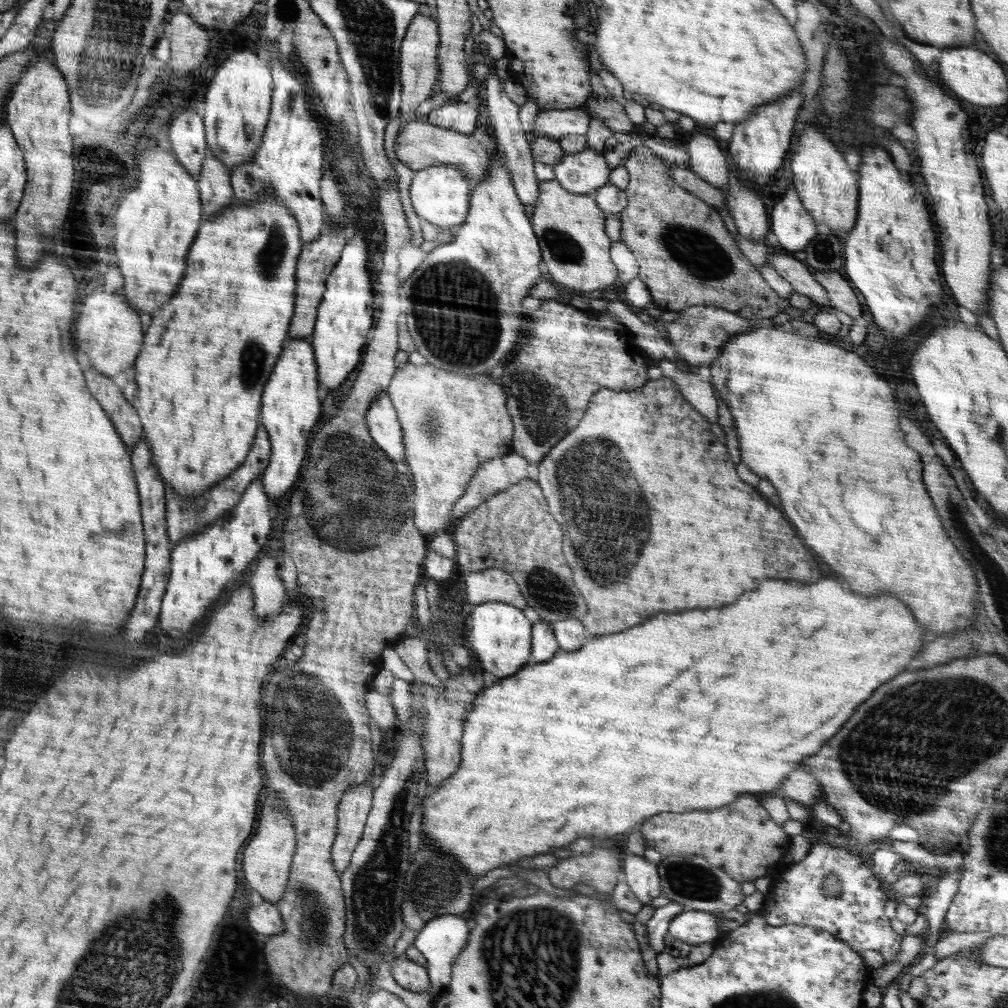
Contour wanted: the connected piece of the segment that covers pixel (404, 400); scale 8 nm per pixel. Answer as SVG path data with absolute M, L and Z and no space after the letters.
M408 362L395 369L387 395L397 410L403 430L404 461L410 468L416 495L414 524L428 538L444 533L452 521L454 503L464 494L478 467L486 460L500 458L512 451L514 423L507 409L506 393L490 374L466 376L428 363L414 365Z

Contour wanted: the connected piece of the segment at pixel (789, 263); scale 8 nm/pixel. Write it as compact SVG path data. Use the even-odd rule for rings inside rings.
M771 251L768 265L772 266L778 275L788 281L794 291L810 298L814 305L823 309L831 308L826 289L816 282L813 271L795 259L791 253L776 254Z

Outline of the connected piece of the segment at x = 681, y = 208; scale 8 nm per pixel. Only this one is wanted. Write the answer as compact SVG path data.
M640 145L632 150L630 156L626 158L623 165L629 172L629 183L623 190L626 193L628 204L626 208L624 208L624 212L620 214L620 221L622 222L620 239L626 246L628 246L628 248L630 248L630 250L632 250L634 256L637 258L636 262L638 262L639 266L639 276L637 278L646 284L646 287L648 287L648 290L650 291L652 301L661 311L666 312L670 310L672 312L678 312L685 308L690 308L691 306L708 305L736 313L740 318L749 319L751 321L757 318L770 319L776 316L779 312L784 312L786 306L789 306L787 299L782 299L778 293L764 281L759 269L756 268L756 266L753 266L745 257L745 254L739 250L738 244L736 244L736 239L730 232L728 232L720 214L717 213L715 208L706 205L701 199L698 199L697 196L694 196L685 188L678 186L673 181L672 175L669 173L669 168L671 168L670 163L661 157L658 157L651 148L646 145Z

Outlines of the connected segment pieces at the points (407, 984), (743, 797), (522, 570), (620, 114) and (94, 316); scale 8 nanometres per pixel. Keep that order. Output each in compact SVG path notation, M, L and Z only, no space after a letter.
M406 955L390 958L391 972L396 982L412 992L424 992L429 986L429 976L426 967L416 964Z
M741 794L734 802L716 809L694 810L688 814L658 814L654 818L648 818L640 832L646 838L646 846L660 852L663 857L668 855L680 856L702 856L710 864L721 868L730 878L737 880L740 884L766 876L768 868L778 863L780 858L791 846L791 836L784 832L782 826L772 821L762 802L754 799L752 794Z
M532 479L520 480L517 484L511 485L504 491L498 491L496 494L491 495L490 498L486 499L484 502L480 503L474 510L467 512L460 522L459 528L454 530L454 540L456 545L456 556L454 560L458 562L458 566L462 566L465 572L470 572L472 570L488 570L489 568L499 568L500 570L506 571L511 574L511 577L516 581L516 584L521 590L522 596L526 599L527 606L533 608L539 615L542 621L547 623L560 622L561 620L568 620L570 618L581 620L581 618L587 613L587 604L584 598L578 594L578 588L573 581L573 572L563 555L562 543L563 543L563 532L560 525L556 522L556 519L550 514L548 510L547 500L543 495L543 492L538 486L537 482Z
M592 92L584 109L590 114L590 118L604 121L614 133L629 133L634 128L634 123L628 118L621 100L608 99Z
M98 288L82 302L82 312L78 316L78 350L88 356L91 368L100 370L106 376L114 377L120 372L128 371L134 366L140 348L144 348L144 334L138 312L128 302L122 294L106 296L102 288Z

